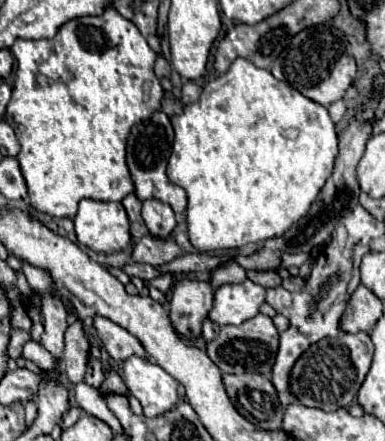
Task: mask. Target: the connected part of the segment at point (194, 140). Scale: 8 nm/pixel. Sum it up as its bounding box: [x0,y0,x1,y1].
[168,58,338,252]

